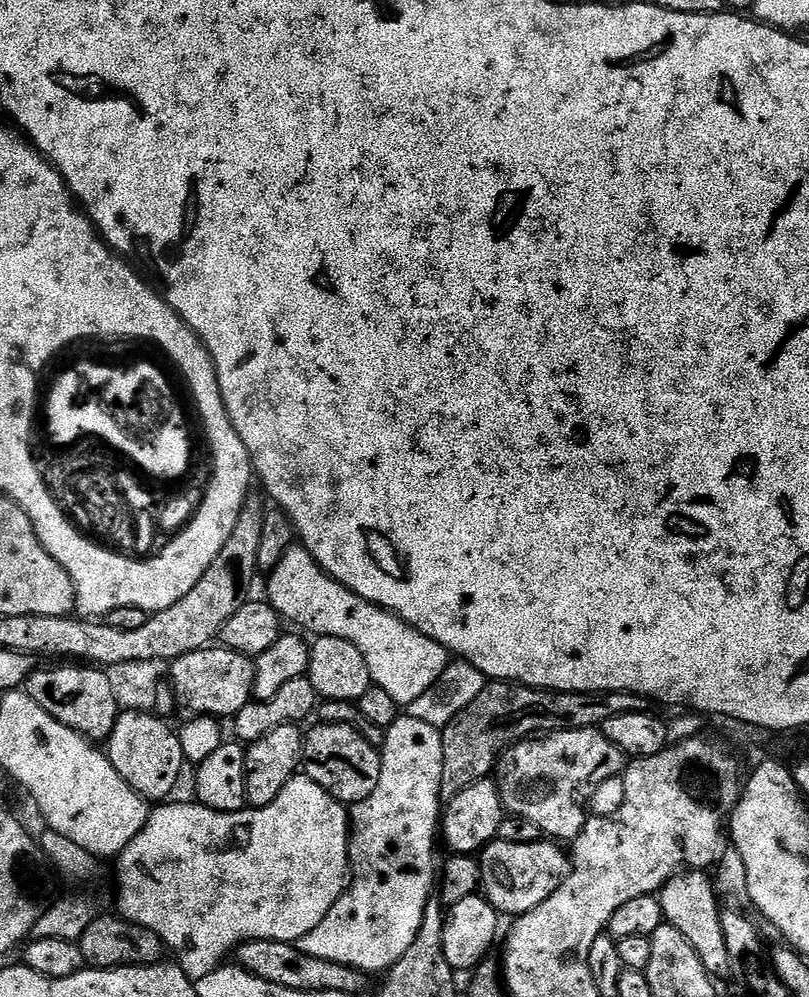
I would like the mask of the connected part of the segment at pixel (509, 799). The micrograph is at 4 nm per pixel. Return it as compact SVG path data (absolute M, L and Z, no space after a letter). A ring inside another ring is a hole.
M573 728L566 732L553 732L543 738L529 738L512 745L498 760L498 787L505 809L513 816L521 816L540 827L545 837L556 842L575 841L588 825L588 799L607 780L621 775L626 768L626 757L608 741L603 731L595 728Z

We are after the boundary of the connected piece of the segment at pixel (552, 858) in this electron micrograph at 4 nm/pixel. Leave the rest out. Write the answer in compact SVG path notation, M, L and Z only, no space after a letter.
M497 838L484 845L478 856L483 895L505 917L519 918L542 906L542 902L546 902L572 873L569 853L560 848L563 847L559 843L544 838L537 844L515 844Z

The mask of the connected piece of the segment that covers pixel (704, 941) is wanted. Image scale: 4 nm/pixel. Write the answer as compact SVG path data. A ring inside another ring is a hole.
M684 870L672 877L658 893L658 899L664 919L673 924L682 934L686 934L686 942L694 946L698 958L702 958L702 966L706 966L709 976L721 978L720 976L733 975L730 954L726 950L726 938L720 925L720 914L722 911L721 901L718 899L718 889L711 879L708 880L703 871Z

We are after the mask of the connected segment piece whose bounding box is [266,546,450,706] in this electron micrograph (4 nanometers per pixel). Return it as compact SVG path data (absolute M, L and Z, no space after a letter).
M303 546L295 547L285 549L278 566L269 573L267 603L281 619L305 628L313 637L346 638L350 646L358 646L362 658L366 658L373 685L386 690L397 704L407 706L414 702L414 698L422 698L422 694L426 694L426 690L430 690L447 670L450 663L448 649L385 608L365 604L362 597L343 588L337 580L331 580Z

